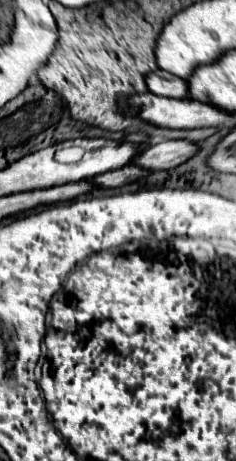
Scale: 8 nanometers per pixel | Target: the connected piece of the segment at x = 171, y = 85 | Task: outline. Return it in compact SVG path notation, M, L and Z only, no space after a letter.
M164 70L150 72L146 76L146 84L152 94L166 98L186 98L186 80L174 74L166 74Z

